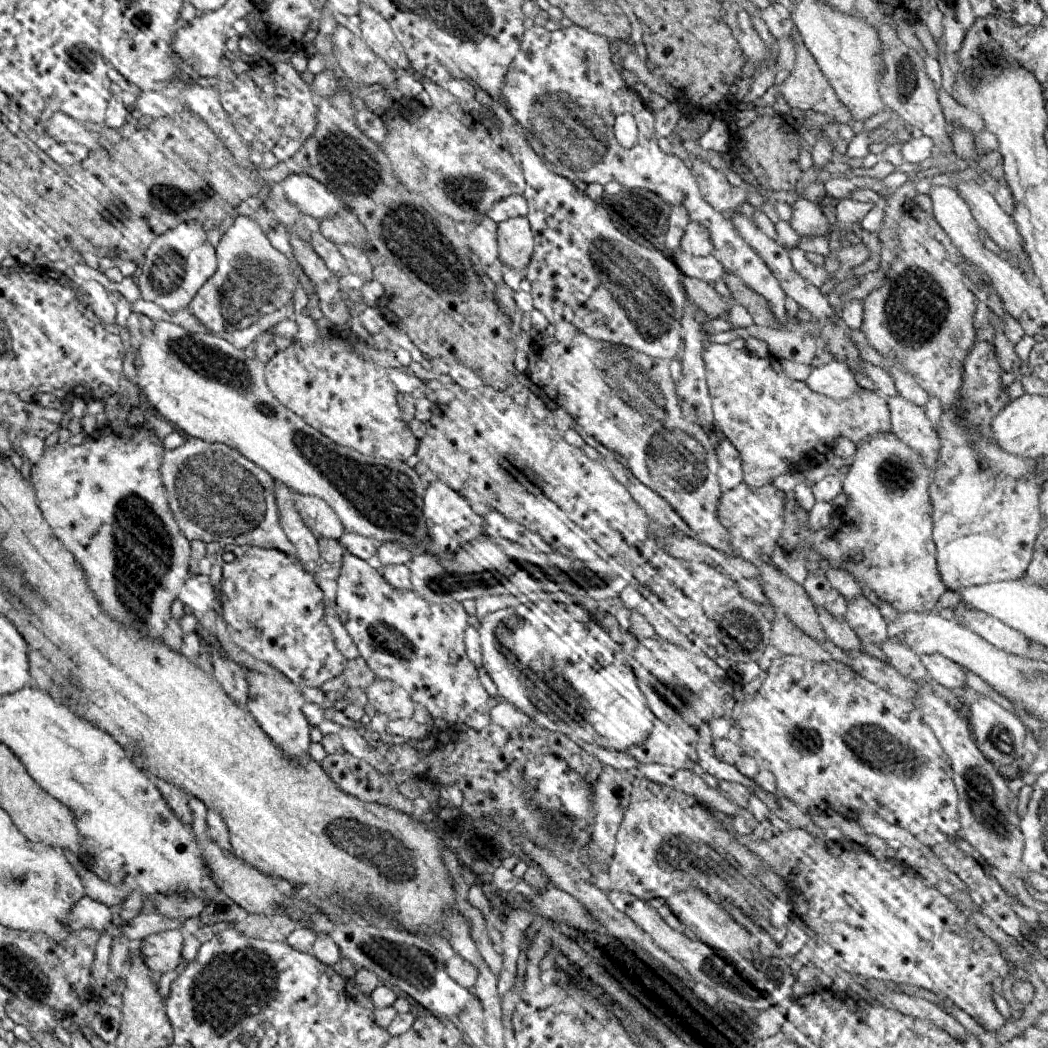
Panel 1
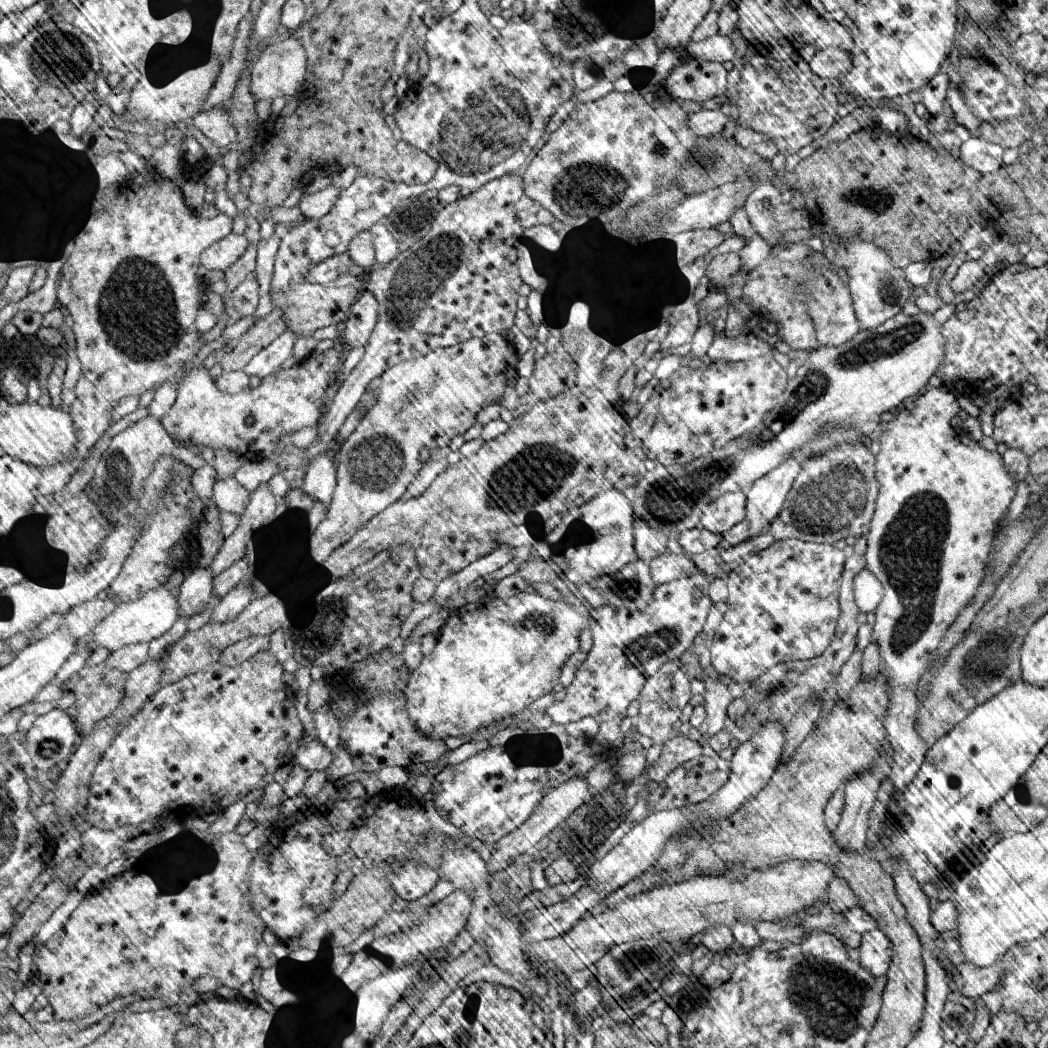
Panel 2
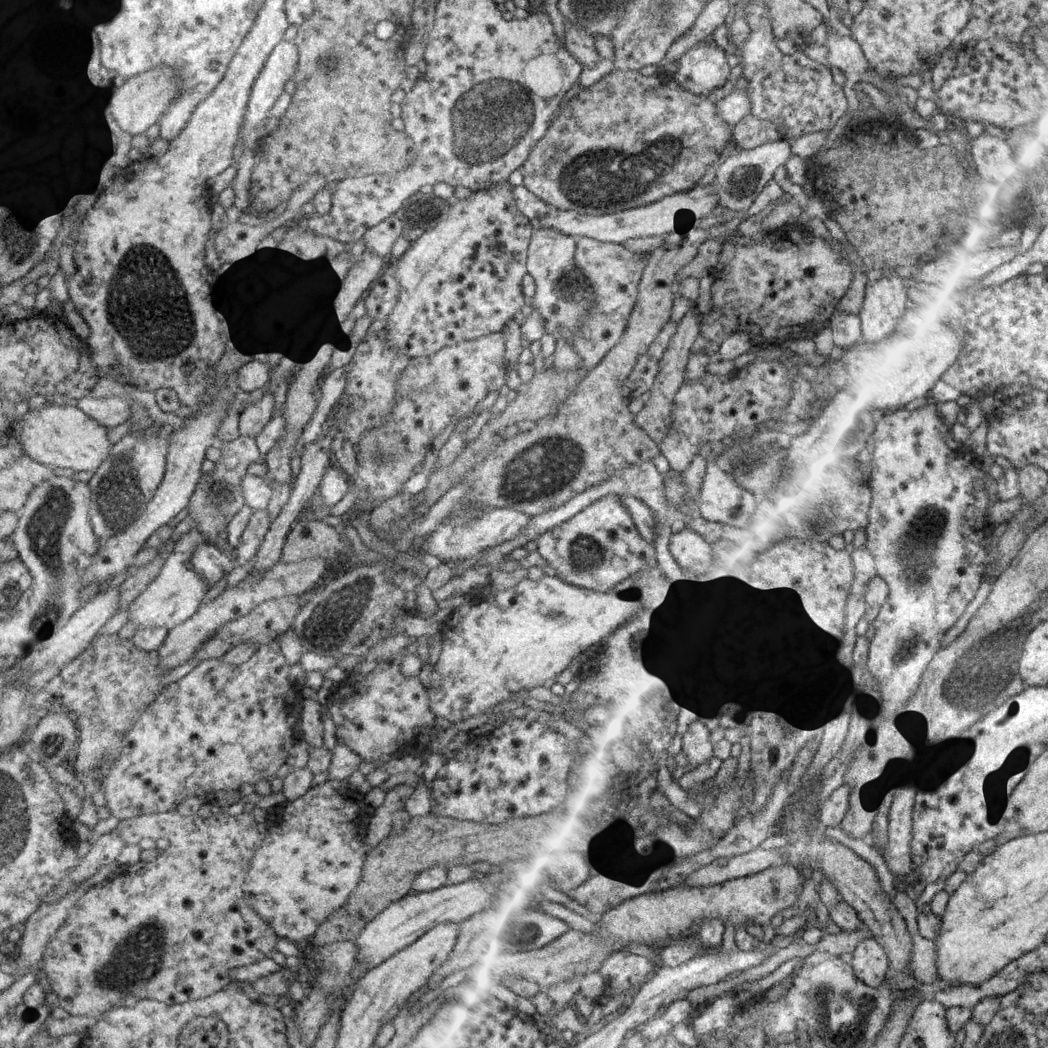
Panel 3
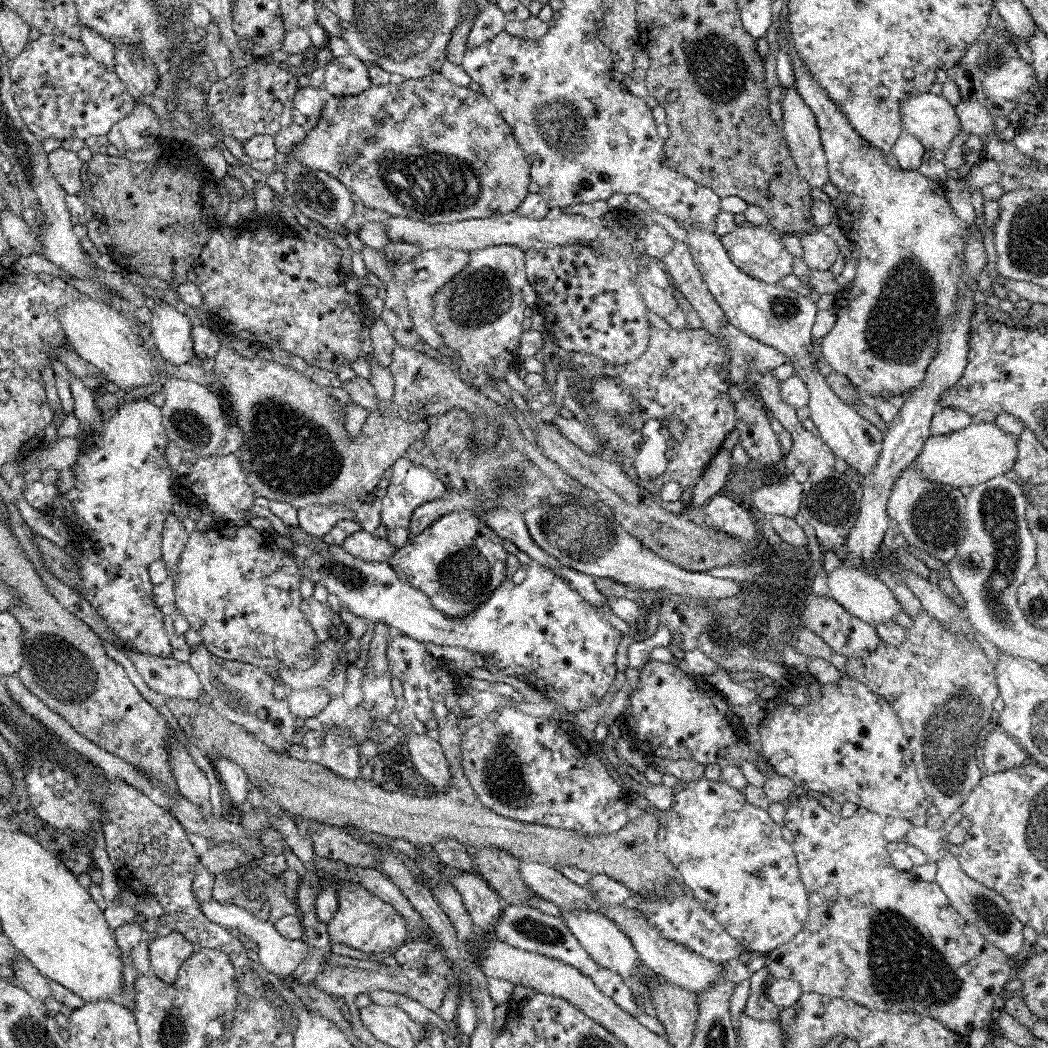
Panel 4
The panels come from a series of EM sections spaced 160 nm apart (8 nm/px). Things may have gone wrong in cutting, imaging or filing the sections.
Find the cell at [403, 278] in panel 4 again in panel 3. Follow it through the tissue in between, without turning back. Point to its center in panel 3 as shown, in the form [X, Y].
[612, 272]

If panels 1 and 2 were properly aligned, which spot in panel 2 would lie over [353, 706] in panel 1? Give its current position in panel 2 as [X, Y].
[694, 706]

